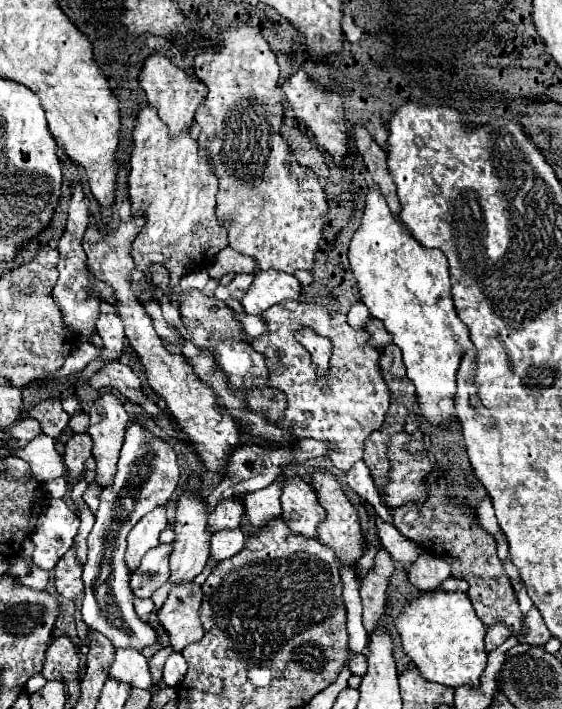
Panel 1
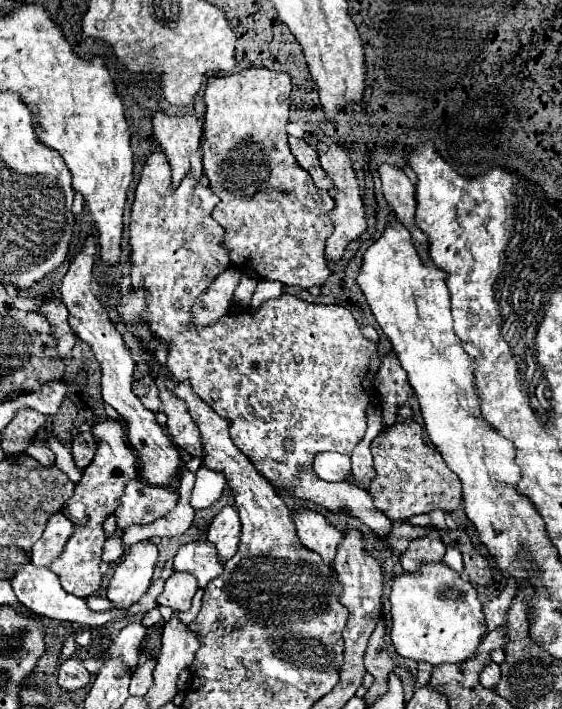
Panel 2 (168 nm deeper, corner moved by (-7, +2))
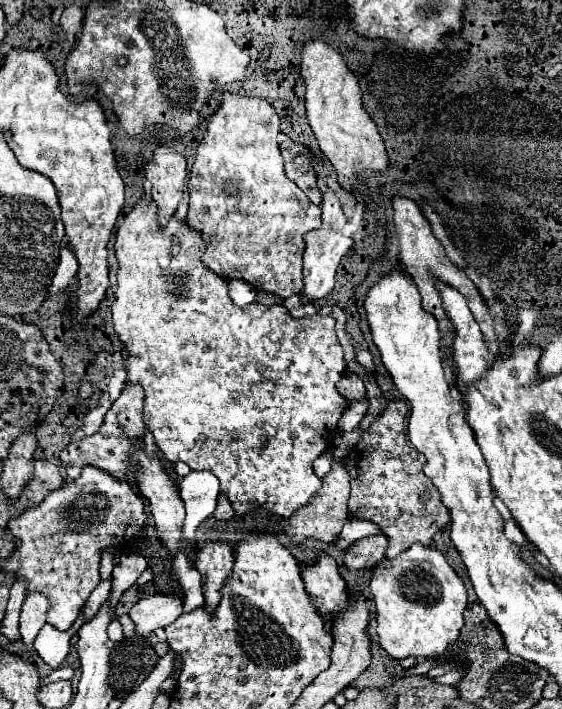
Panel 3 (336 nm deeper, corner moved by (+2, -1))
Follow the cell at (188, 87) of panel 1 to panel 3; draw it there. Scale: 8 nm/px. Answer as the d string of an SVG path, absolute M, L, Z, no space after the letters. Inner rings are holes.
M156 141L154 157L146 163L146 179L152 183L152 199L158 205L158 221L166 225L184 195L186 157L170 145Z

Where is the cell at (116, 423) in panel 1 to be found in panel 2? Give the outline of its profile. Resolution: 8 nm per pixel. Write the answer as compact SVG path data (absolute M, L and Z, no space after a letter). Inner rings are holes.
M105 420L93 426L93 434L97 436L97 454L93 462L83 470L81 480L75 486L75 494L63 504L63 514L75 526L69 542L65 544L63 552L53 560L51 570L59 576L61 586L79 598L87 598L101 588L103 574L99 570L101 564L101 550L105 544L103 536L103 522L107 516L117 512L119 498L129 480L137 478L137 458L129 444L125 442L125 428L117 420Z

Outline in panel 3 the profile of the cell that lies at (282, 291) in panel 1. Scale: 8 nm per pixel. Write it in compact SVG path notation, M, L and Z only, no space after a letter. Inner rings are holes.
M240 279L228 281L228 293L238 307L246 307L246 305L256 301L256 289L252 285L248 285L246 281L240 281Z

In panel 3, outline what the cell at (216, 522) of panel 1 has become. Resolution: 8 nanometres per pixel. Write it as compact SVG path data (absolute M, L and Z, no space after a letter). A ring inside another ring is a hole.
M208 541L196 553L196 569L202 575L202 589L204 589L204 607L214 611L220 601L220 585L224 585L228 573L232 571L234 557L232 547L226 541Z

